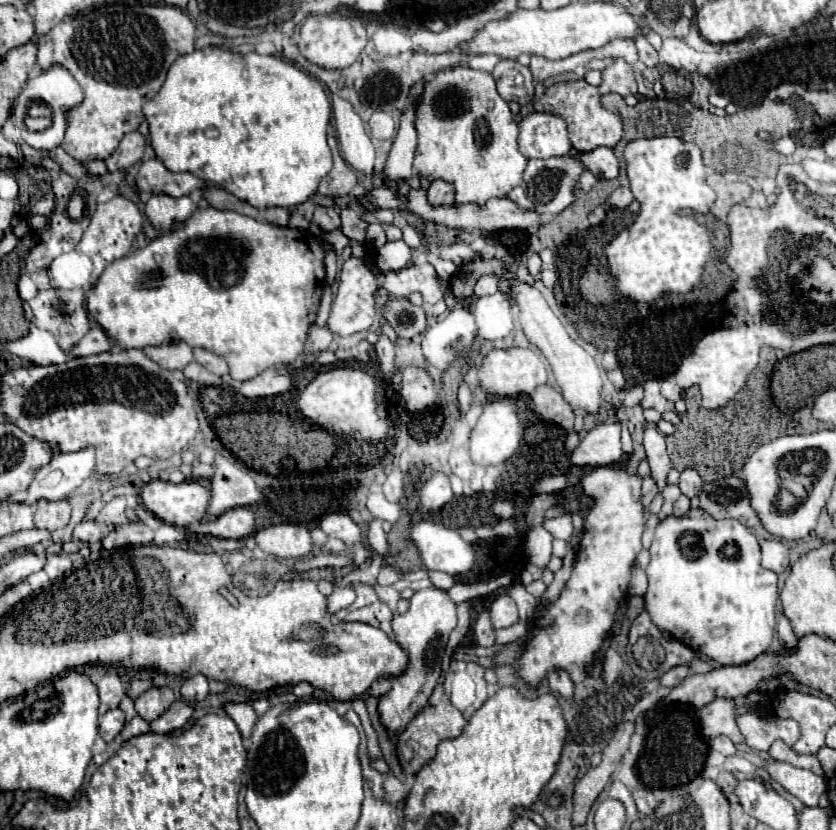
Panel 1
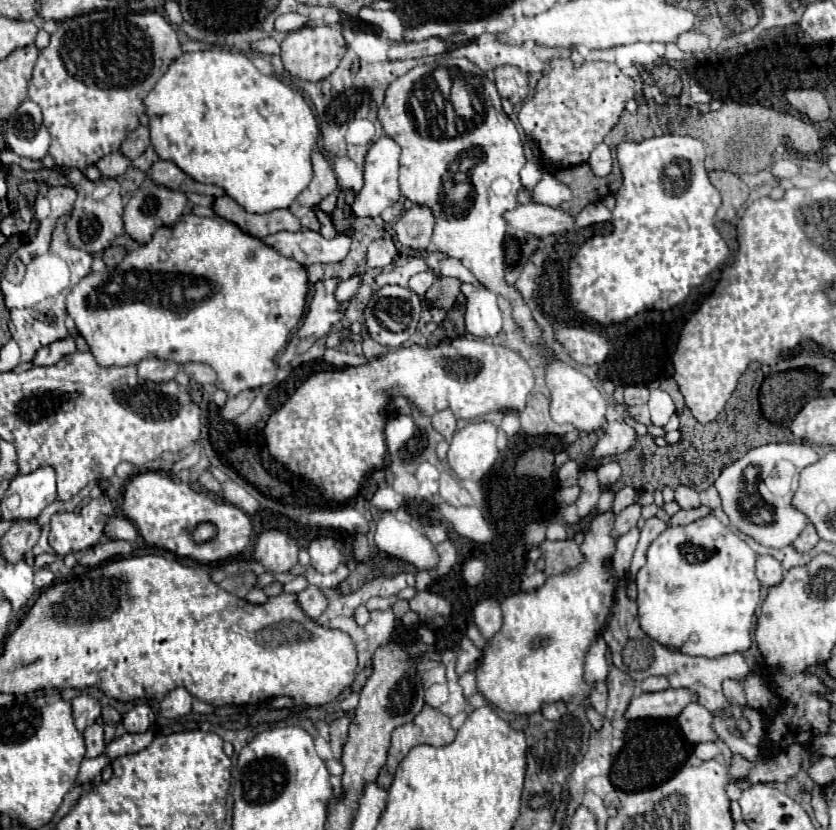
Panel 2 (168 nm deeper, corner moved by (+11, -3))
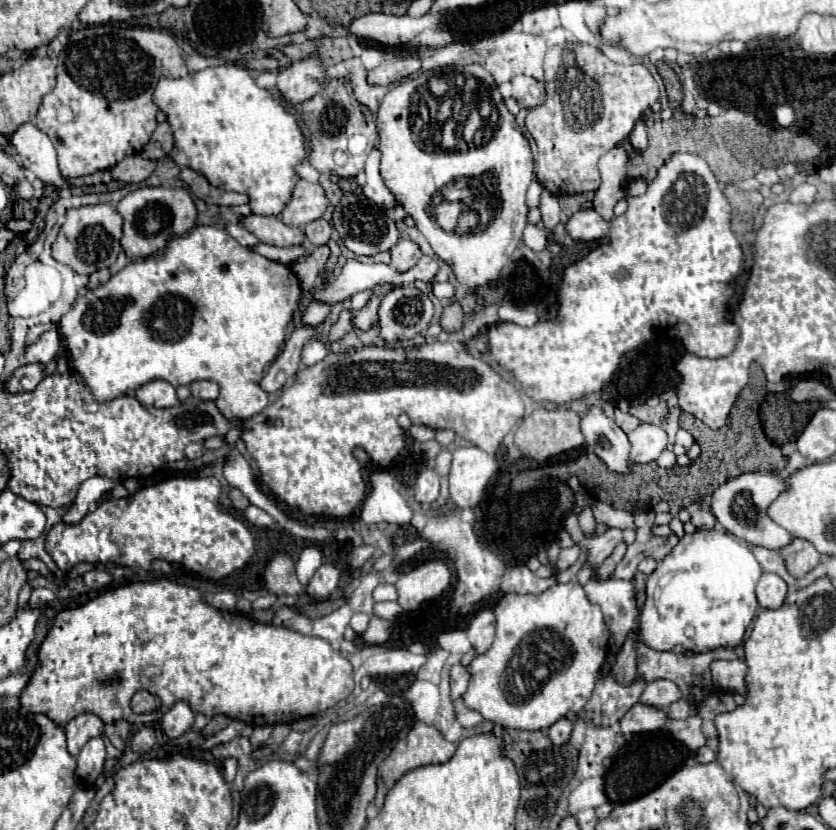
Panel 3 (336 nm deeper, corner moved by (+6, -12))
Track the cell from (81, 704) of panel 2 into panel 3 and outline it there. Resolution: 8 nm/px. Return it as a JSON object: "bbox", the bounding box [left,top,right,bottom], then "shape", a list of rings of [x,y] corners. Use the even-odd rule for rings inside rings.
{"bbox":[66,712,104,756],"shape":[[[82,712],[78,714],[74,720],[70,720],[66,724],[66,740],[68,740],[68,752],[72,756],[78,756],[78,752],[82,750],[82,746],[94,738],[94,736],[102,736],[104,730],[104,722],[92,714],[92,712]]]}

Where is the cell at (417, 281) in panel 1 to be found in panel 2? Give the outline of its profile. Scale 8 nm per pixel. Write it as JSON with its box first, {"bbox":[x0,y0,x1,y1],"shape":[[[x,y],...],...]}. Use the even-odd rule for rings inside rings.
{"bbox":[335,275,361,303],"shape":[[[353,275],[351,279],[343,281],[343,283],[335,289],[335,299],[337,299],[339,303],[349,301],[349,299],[353,297],[353,293],[359,289],[359,283],[361,283],[361,277],[359,277],[359,275]]]}

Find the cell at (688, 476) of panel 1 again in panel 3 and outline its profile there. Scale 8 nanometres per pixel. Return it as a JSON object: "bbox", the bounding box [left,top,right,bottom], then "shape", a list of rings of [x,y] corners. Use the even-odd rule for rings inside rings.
{"bbox":[690,510,716,530],"shape":[[[692,510],[690,516],[692,516],[692,524],[700,530],[714,528],[714,524],[716,524],[716,518],[708,510]]]}

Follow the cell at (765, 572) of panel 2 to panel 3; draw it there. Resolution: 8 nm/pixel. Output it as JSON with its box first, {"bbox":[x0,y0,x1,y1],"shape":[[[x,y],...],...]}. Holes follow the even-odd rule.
{"bbox":[756,572,788,608],"shape":[[[764,572],[756,586],[756,598],[762,608],[780,608],[784,604],[786,592],[788,592],[786,582],[772,572]]]}

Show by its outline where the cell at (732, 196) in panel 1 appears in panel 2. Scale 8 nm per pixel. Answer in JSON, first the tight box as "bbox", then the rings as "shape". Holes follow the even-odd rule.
{"bbox":[711,171,747,221],"shape":[[[711,171],[711,183],[719,187],[723,195],[723,205],[721,205],[721,211],[717,213],[719,219],[731,221],[741,209],[741,205],[747,201],[745,183],[737,175],[727,173],[727,171]]]}

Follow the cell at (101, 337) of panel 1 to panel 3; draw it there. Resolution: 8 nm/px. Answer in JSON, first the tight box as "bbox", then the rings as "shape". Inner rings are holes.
{"bbox":[6,364,46,392],"shape":[[[26,364],[14,372],[14,376],[6,382],[6,390],[10,392],[22,392],[22,390],[34,390],[44,380],[46,364]]]}

